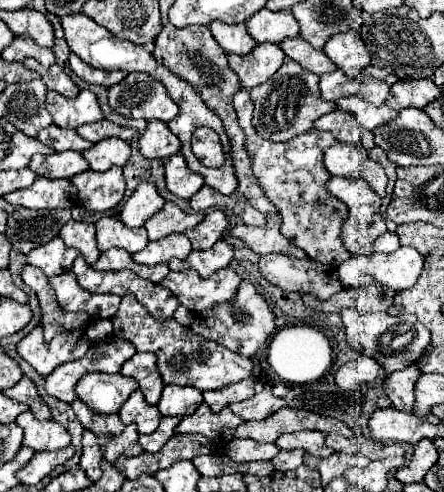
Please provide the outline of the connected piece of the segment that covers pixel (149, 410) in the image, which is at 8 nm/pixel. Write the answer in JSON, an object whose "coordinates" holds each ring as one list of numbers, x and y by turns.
{"coordinates":[[135,390,129,396,125,406,121,406,119,416,121,416,123,424,137,424,139,434,153,434,161,420,157,406,149,406,145,402,145,396,141,394,141,390]]}

